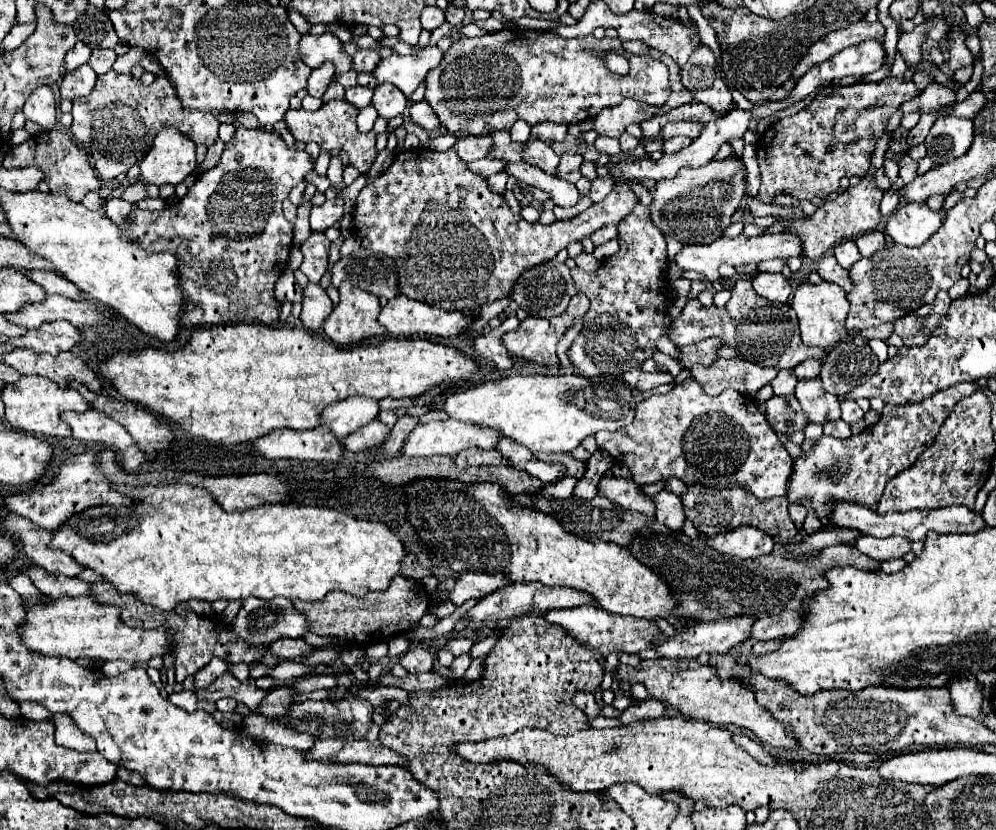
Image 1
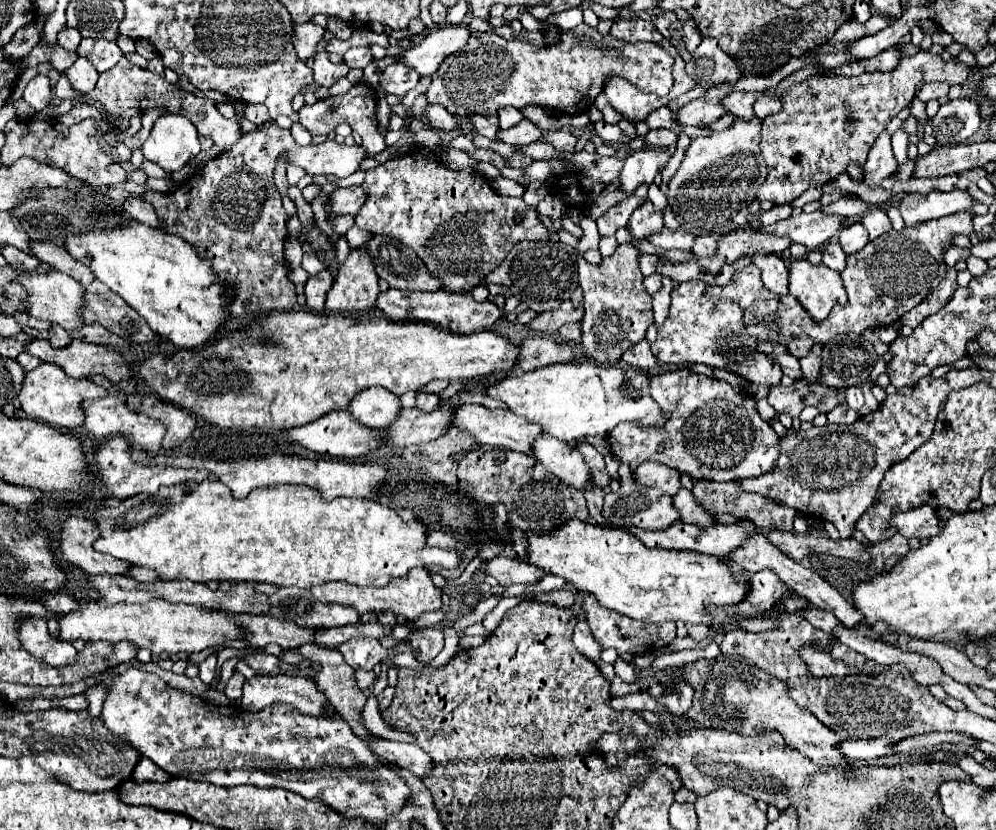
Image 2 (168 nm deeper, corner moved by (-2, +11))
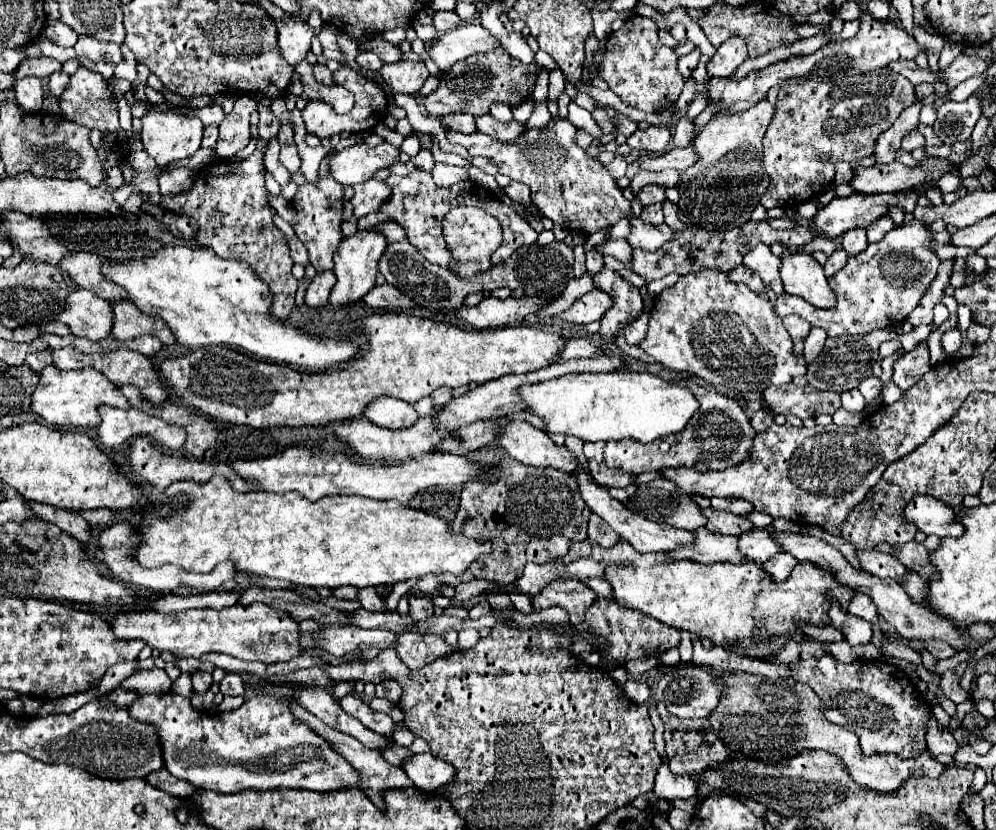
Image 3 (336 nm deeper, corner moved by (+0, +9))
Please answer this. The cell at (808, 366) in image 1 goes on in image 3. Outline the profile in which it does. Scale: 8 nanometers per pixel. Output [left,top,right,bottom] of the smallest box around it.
[783,315,811,343]

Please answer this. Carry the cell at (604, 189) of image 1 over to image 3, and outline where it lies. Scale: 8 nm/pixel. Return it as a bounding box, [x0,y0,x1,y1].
[609,155,627,179]

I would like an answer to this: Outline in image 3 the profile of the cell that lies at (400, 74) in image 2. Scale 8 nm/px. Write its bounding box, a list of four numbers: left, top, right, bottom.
[381,61,429,95]

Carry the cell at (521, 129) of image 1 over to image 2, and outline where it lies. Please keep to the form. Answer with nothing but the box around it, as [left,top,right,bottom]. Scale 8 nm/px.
[497,107,523,129]

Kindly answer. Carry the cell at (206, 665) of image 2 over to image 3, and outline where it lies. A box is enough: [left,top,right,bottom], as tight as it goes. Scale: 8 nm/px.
[191,673,213,693]

